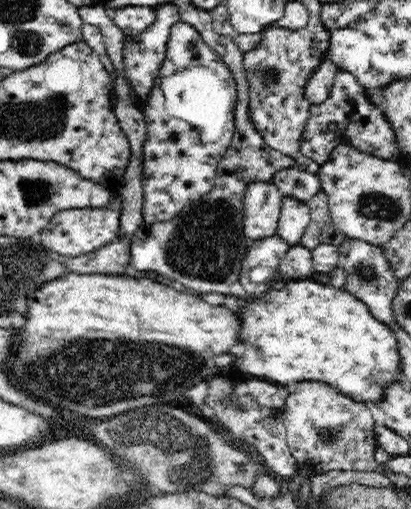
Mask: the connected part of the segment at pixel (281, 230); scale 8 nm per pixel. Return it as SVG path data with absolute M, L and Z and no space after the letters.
M283 196L275 234L287 242L290 247L295 246L300 244L304 231L311 220L312 213L305 201Z

